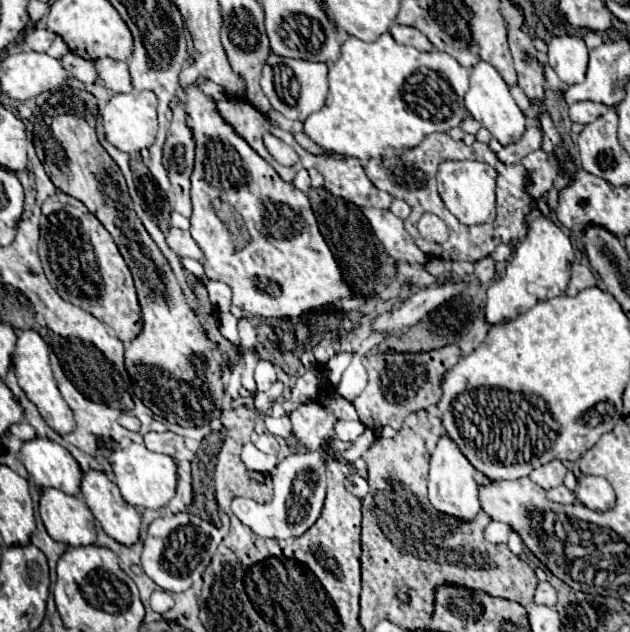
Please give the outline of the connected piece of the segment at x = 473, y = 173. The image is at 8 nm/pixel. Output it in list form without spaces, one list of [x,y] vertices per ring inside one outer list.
[[[447,160],[439,164],[437,170],[437,192],[445,208],[461,224],[487,224],[495,220],[495,178],[497,172],[493,166],[475,160]]]

